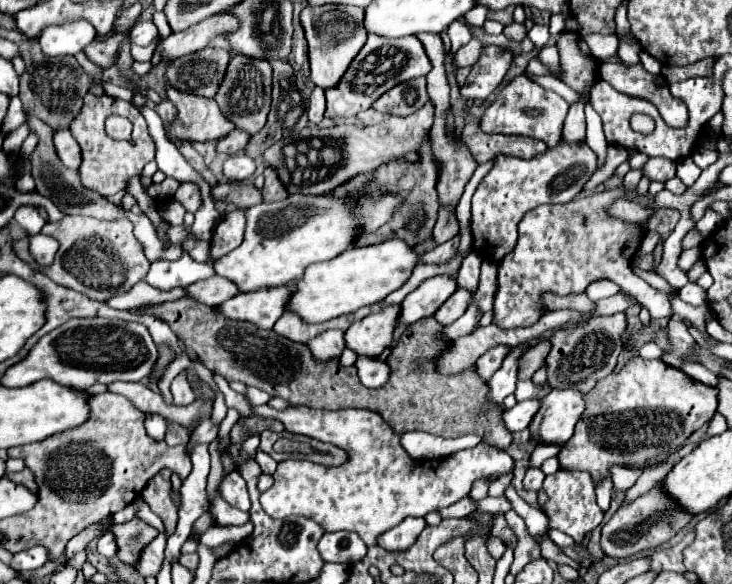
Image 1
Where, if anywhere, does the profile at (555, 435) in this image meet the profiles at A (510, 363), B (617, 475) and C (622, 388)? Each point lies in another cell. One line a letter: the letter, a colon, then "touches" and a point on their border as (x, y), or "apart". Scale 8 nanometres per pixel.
A: apart
B: apart
C: touches (579, 420)

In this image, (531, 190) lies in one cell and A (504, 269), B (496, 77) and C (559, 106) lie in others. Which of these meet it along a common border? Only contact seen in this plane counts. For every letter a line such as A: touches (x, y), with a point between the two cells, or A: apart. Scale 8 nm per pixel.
A: touches (525, 214)
B: apart
C: touches (561, 129)

